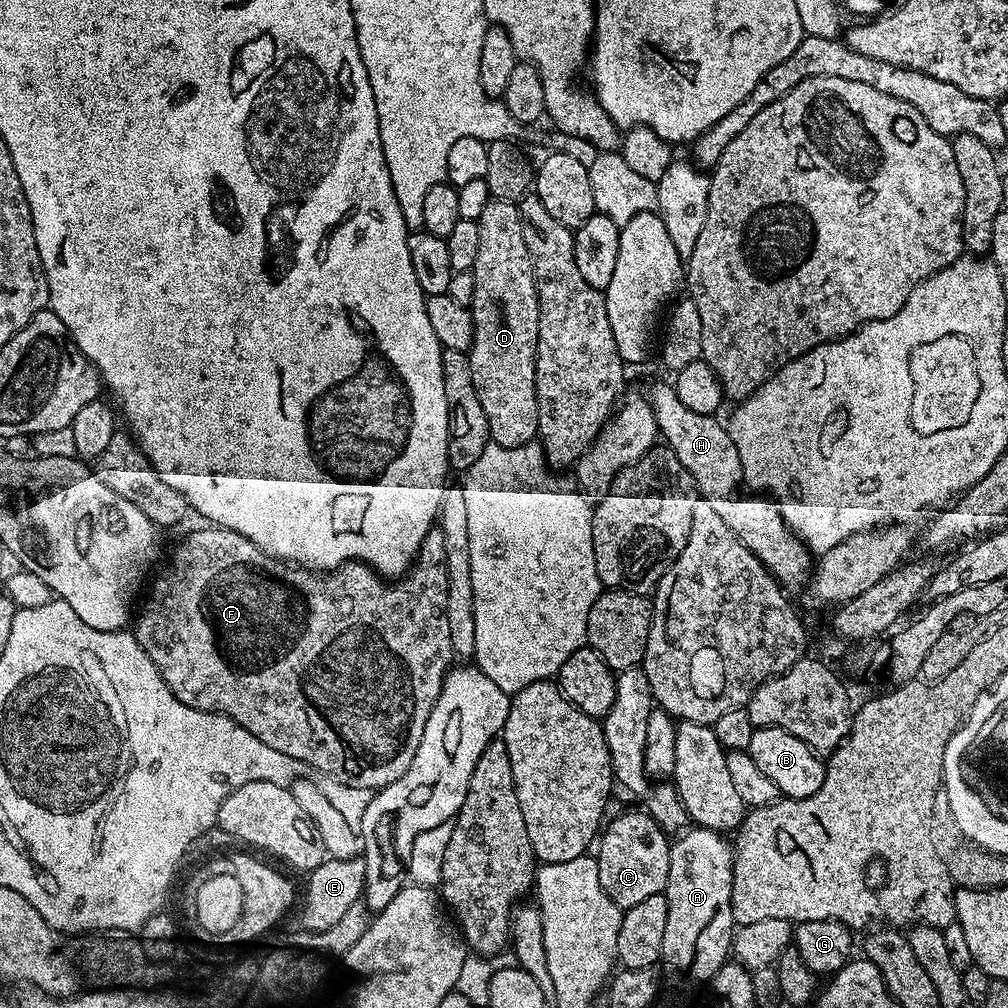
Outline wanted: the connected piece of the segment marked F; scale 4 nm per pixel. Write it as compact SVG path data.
M203 526L192 532L172 552L168 565L160 572L160 577L152 584L144 605L139 605L134 616L134 635L138 646L154 662L158 674L166 686L182 702L201 712L219 712L229 716L238 726L242 726L258 742L266 742L274 750L287 756L289 761L301 760L312 768L317 768L328 780L337 780L340 784L379 790L390 782L402 778L422 742L422 730L430 714L432 704L438 698L440 687L454 660L450 640L450 627L446 616L447 572L445 539L439 526L434 526L426 534L420 547L420 553L407 573L386 582L385 577L375 572L368 564L349 562L333 568L331 572L318 572L301 568L295 564L268 556L254 542L242 538L229 528Z

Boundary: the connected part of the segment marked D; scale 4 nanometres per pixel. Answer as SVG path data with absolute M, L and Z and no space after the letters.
M489 199L486 210L479 218L482 238L478 245L478 258L474 258L474 298L472 313L472 347L468 349L470 378L474 378L474 390L482 411L486 414L491 443L503 448L522 448L538 436L538 394L536 393L536 347L538 338L538 314L540 303L536 293L536 275L530 262L530 250L522 238L522 218L519 207L510 200Z

